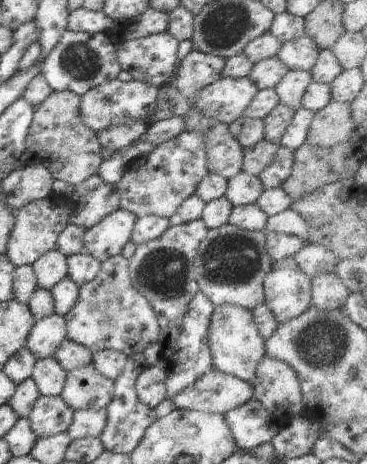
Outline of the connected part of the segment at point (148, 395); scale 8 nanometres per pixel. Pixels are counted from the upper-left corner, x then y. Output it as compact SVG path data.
M153 365L139 374L136 381L136 396L146 406L155 409L166 400L166 376L163 365Z

